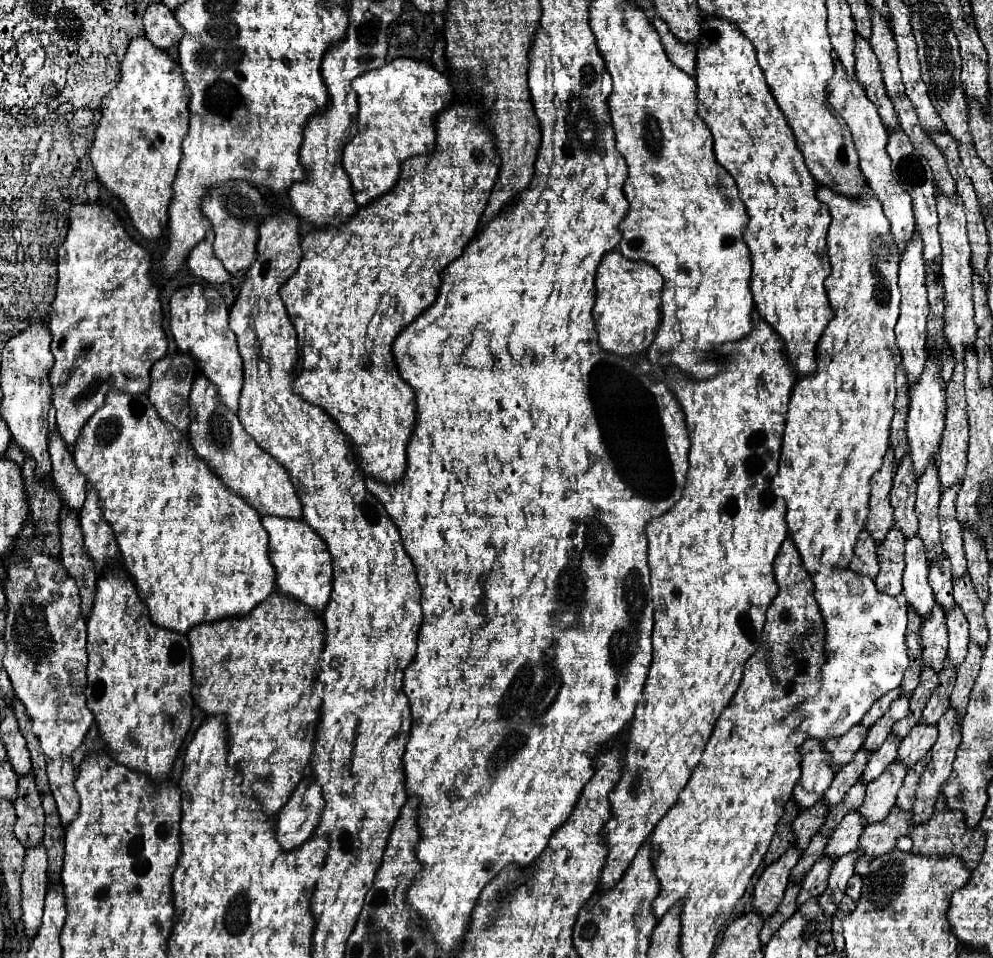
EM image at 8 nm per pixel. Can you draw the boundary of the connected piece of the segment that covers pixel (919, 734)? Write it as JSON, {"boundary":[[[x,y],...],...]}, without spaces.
{"boundary":[[[919,722],[899,744],[899,752],[897,752],[897,760],[905,766],[911,768],[915,762],[923,760],[929,750],[933,748],[937,740],[937,726],[925,726],[923,722]]]}

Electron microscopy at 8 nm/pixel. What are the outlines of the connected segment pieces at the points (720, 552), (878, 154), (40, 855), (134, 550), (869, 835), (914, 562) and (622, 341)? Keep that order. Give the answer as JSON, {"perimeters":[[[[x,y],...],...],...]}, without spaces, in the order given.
{"perimeters":[[[[755,310],[753,324],[755,328],[749,336],[719,348],[727,358],[725,372],[709,380],[693,382],[681,372],[667,370],[669,388],[685,412],[689,430],[689,472],[683,496],[673,510],[647,524],[655,604],[653,664],[643,688],[643,698],[629,724],[621,780],[609,792],[611,818],[603,826],[603,840],[609,854],[601,870],[599,890],[619,882],[637,850],[685,788],[693,768],[701,760],[721,710],[737,692],[747,658],[761,644],[763,614],[777,596],[773,560],[783,540],[789,536],[789,526],[785,524],[785,500],[777,494],[773,482],[777,478],[785,412],[797,378],[783,352],[783,342]]],[[[835,60],[835,76],[827,84],[827,92],[829,92],[829,104],[843,116],[843,120],[847,122],[847,126],[851,130],[851,136],[853,136],[855,148],[859,152],[859,164],[861,164],[861,170],[865,174],[867,186],[875,192],[877,200],[881,202],[883,214],[891,224],[891,234],[897,242],[897,248],[899,248],[899,252],[903,252],[907,242],[915,234],[913,206],[911,206],[911,196],[895,182],[895,176],[891,172],[891,158],[885,150],[889,136],[887,136],[887,130],[885,130],[885,126],[883,126],[883,122],[877,114],[877,108],[875,108],[873,102],[869,102],[869,98],[865,96],[863,86],[859,84],[857,78],[851,78],[851,80],[845,78],[845,70],[843,70],[839,60]]],[[[39,846],[35,850],[27,850],[25,870],[21,874],[21,922],[25,924],[25,934],[29,940],[39,930],[43,900],[47,894],[47,854],[45,848]]],[[[119,392],[107,394],[105,404],[83,426],[83,430],[77,438],[77,444],[73,448],[73,458],[75,458],[77,470],[81,474],[85,474],[91,488],[97,490],[99,506],[101,506],[103,518],[113,528],[113,534],[115,534],[115,540],[117,540],[117,546],[119,546],[119,554],[121,554],[121,560],[123,560],[123,568],[127,570],[127,574],[135,582],[139,598],[141,598],[141,602],[147,604],[149,618],[153,620],[155,626],[187,634],[191,628],[199,626],[199,624],[205,624],[205,622],[211,624],[211,622],[217,622],[221,618],[225,620],[225,618],[231,618],[231,616],[243,618],[255,606],[259,606],[265,598],[269,598],[269,594],[275,590],[275,570],[273,570],[273,564],[269,562],[269,556],[267,556],[267,530],[261,526],[261,518],[259,518],[257,510],[251,508],[243,498],[239,498],[237,494],[233,494],[231,490],[227,490],[223,486],[223,482],[207,468],[207,464],[193,454],[193,448],[187,442],[187,438],[177,438],[177,432],[173,430],[173,426],[163,422],[157,416],[157,412],[155,412],[153,404],[149,402],[147,394],[133,394],[133,396],[131,394],[119,394]]],[[[893,808],[885,820],[865,826],[859,838],[859,848],[867,856],[891,852],[891,848],[895,848],[895,840],[909,834],[909,818],[911,812],[901,812],[899,808]]],[[[919,536],[909,538],[905,544],[905,572],[903,572],[903,596],[907,604],[921,616],[927,618],[933,612],[935,596],[927,582],[929,562]]],[[[613,250],[601,260],[595,286],[597,300],[593,306],[593,318],[599,334],[599,346],[619,356],[645,352],[655,338],[655,326],[659,326],[661,320],[661,274],[647,262],[627,260],[625,256],[621,256],[621,252]]]]}

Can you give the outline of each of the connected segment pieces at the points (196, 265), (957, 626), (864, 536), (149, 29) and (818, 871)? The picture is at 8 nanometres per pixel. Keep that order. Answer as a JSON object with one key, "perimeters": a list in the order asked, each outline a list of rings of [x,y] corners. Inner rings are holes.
{"perimeters":[[[[209,232],[189,254],[187,266],[195,278],[207,284],[223,284],[231,274],[223,268],[219,258],[213,254],[213,232]]],[[[953,608],[945,612],[947,616],[947,628],[949,628],[949,650],[947,656],[955,666],[959,666],[965,656],[967,656],[967,646],[969,646],[969,626],[959,608]]],[[[863,530],[859,534],[857,546],[855,546],[855,556],[851,560],[851,570],[863,576],[869,576],[871,580],[879,574],[879,564],[877,564],[877,552],[875,552],[875,542],[873,538],[867,534],[867,530]]],[[[151,4],[143,16],[145,22],[145,34],[151,44],[155,44],[161,50],[167,50],[175,44],[179,44],[179,38],[183,36],[183,28],[175,20],[173,12],[167,10],[165,4]]],[[[819,858],[815,862],[815,866],[809,870],[809,874],[805,876],[805,880],[801,884],[801,892],[797,896],[797,906],[803,906],[807,900],[819,898],[823,894],[823,890],[827,888],[827,878],[829,878],[831,866],[833,866],[831,858]]]]}

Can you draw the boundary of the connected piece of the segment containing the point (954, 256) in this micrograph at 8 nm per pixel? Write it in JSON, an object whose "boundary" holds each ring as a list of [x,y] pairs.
{"boundary":[[[937,192],[937,210],[939,210],[939,236],[941,236],[941,280],[943,280],[943,290],[945,290],[945,340],[953,350],[955,362],[963,362],[965,354],[969,348],[975,348],[975,338],[977,338],[977,326],[973,322],[973,298],[971,298],[971,276],[973,270],[969,266],[969,238],[965,230],[965,210],[963,202],[957,196],[955,200],[949,200]]]}

